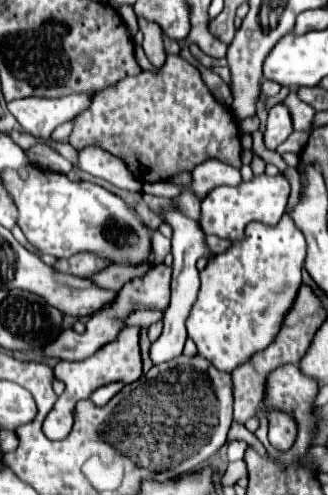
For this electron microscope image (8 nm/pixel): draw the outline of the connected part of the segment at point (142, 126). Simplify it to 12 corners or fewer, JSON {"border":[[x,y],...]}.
{"border":[[168,56],[98,92],[68,142],[136,180],[240,162],[234,116]]}

